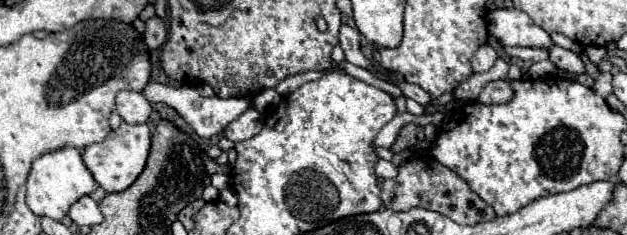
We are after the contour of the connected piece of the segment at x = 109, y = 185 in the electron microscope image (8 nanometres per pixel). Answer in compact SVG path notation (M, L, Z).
M122 122L116 130L112 130L104 142L92 144L84 148L82 160L86 168L92 172L94 180L106 190L106 194L124 192L144 170L150 152L150 130L146 124L126 124Z

